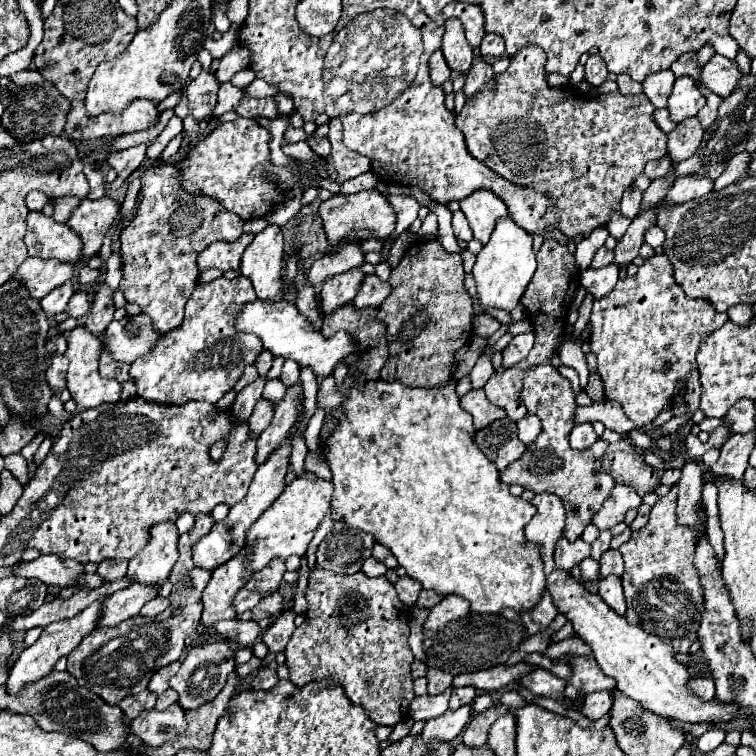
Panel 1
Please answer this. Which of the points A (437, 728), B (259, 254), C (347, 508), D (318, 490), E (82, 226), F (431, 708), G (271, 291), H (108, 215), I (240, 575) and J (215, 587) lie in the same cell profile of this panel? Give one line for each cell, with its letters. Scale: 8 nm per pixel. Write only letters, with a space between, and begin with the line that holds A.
A
B G
C
D
E H
F
I J

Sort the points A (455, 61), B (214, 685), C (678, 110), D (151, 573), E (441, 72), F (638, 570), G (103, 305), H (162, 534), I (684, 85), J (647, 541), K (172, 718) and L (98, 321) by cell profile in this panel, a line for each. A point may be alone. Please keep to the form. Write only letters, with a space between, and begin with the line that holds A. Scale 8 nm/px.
A
B
C I
D H
E
F J
G L
K

